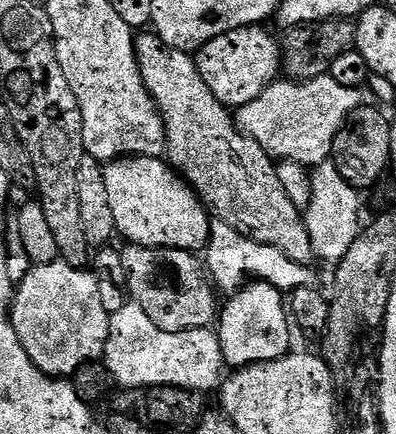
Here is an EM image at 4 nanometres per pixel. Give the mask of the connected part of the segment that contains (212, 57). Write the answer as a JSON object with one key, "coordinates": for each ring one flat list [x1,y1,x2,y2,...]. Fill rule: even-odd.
{"coordinates":[[261,25,231,29,231,33,223,33,207,41,195,52,199,77,203,77,207,89,211,89,211,93,215,93,217,100,227,108,236,109,255,101,255,97,259,97,259,93,263,93,263,89,267,89,269,84,278,78,281,71,281,45,276,38,272,39,265,29]]}

